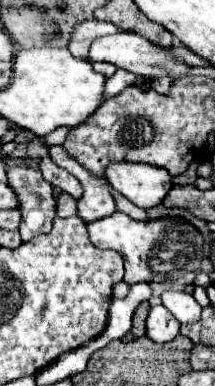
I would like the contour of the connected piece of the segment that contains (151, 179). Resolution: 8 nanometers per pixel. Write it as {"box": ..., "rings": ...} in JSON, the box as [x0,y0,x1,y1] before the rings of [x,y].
{"box":[105,161,171,209],"rings":[[[111,161],[105,169],[105,177],[115,191],[143,209],[161,203],[171,189],[171,175],[155,165]]]}

